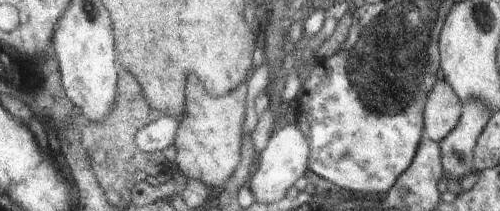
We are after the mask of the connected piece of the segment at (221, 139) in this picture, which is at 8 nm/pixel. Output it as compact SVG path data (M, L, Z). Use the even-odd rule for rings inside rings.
M190 77L190 85L186 85L186 101L190 101L190 105L186 105L186 117L178 119L176 137L170 147L174 148L175 162L180 171L190 179L202 181L208 190L222 191L224 185L228 183L228 179L232 177L232 173L238 168L242 123L244 123L244 111L246 111L246 89L247 85L242 85L225 96L210 99L210 95L206 93L206 89L202 87L202 83L196 77Z

